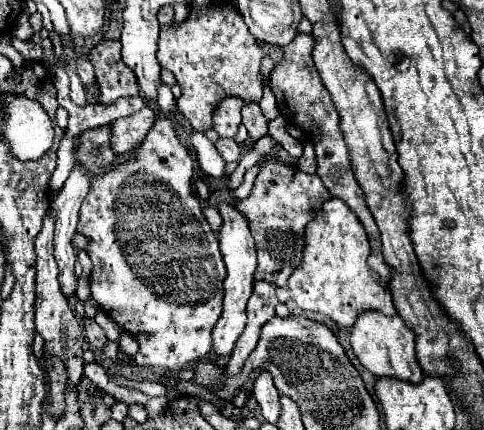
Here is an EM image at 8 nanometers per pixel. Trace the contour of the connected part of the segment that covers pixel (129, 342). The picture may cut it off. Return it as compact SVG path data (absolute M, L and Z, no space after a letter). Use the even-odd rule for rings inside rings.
M127 332L121 334L119 346L121 346L121 350L123 350L125 354L135 354L135 352L137 352L137 340L135 340L131 334L127 334Z

